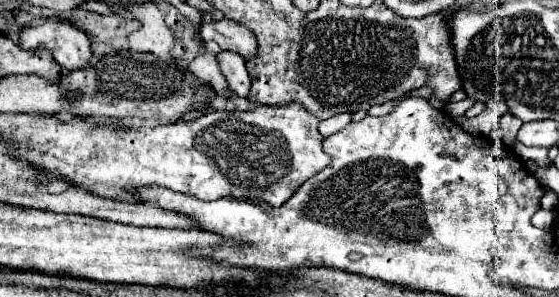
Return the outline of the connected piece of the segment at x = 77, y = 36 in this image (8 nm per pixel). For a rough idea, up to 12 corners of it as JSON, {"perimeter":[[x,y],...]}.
{"perimeter":[[64,20],[24,26],[20,48],[46,48],[64,70],[90,66],[88,36]]}

